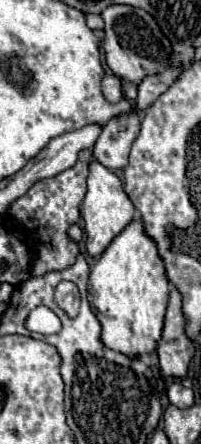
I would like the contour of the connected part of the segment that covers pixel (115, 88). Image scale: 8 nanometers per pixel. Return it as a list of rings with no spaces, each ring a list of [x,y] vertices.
[[[107,75],[103,77],[103,95],[109,103],[117,103],[121,97],[123,97],[123,91],[121,91],[121,79],[115,77],[115,75]]]

